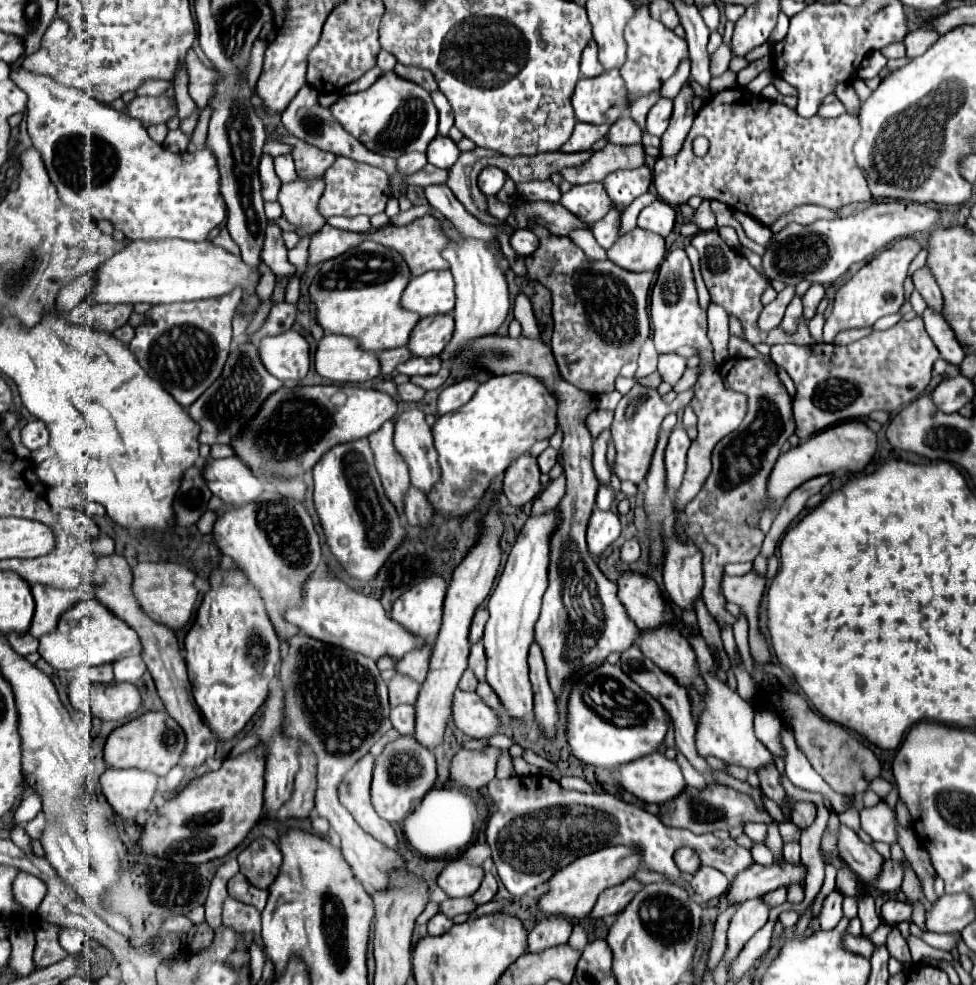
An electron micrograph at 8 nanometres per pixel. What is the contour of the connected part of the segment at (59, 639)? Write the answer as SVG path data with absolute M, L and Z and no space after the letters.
M81 600L59 618L57 630L39 638L39 654L57 670L73 670L79 666L103 666L115 664L125 656L141 656L143 644L133 628L121 618L113 616L97 600Z

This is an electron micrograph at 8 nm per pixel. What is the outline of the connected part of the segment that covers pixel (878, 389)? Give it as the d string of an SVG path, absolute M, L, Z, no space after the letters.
M913 318L909 322L899 320L889 330L875 330L871 336L861 338L849 346L835 346L835 344L811 344L811 346L797 346L797 344L777 344L771 348L771 358L791 376L797 392L793 398L793 412L797 430L795 434L801 440L829 428L833 424L845 420L861 420L869 416L873 410L887 410L891 414L899 412L913 400L917 400L929 380L933 362L939 358L939 350L935 348L933 340L925 332L925 324L921 318Z

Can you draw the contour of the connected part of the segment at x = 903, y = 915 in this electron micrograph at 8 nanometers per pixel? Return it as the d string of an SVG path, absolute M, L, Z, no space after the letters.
M887 900L881 908L883 922L895 926L899 922L911 922L913 904L911 902L899 902L899 900Z

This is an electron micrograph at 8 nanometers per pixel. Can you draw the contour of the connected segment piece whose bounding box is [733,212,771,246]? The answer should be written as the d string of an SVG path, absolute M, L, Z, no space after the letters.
M733 212L733 216L741 222L741 226L743 226L747 238L751 238L753 242L757 242L757 244L761 244L761 246L765 246L765 244L769 242L771 230L769 230L765 224L761 224L759 220L753 220L753 216L743 214L743 212Z

